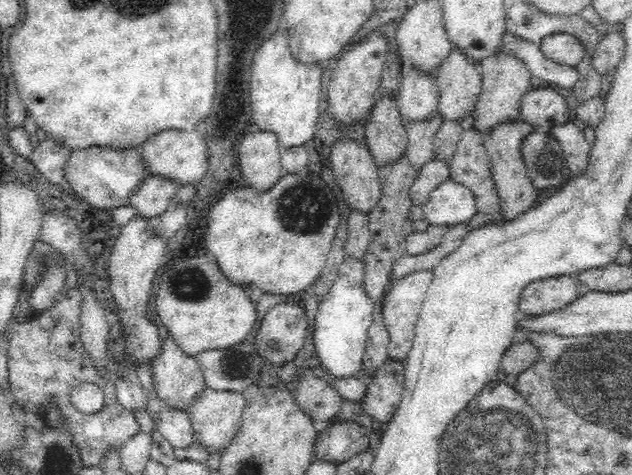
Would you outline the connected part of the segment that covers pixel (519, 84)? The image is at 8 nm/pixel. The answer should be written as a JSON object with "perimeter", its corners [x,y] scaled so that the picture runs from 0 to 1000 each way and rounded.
{"perimeter":[[[804,109],[783,112],[763,124],[756,131],[756,145],[763,158],[763,194],[756,200],[756,213],[753,213],[753,225],[750,225],[747,240],[750,244],[750,272],[766,284],[788,259],[820,251],[826,202],[843,189],[842,179],[839,179],[842,158],[831,133],[816,126]]]}

